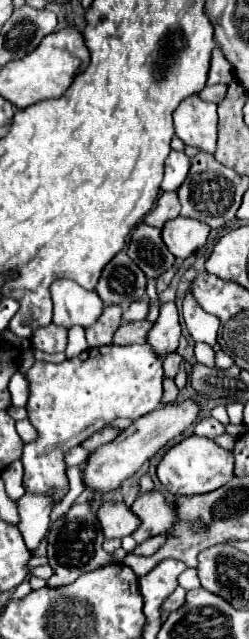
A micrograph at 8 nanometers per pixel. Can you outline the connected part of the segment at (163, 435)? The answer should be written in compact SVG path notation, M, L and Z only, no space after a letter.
M187 398L183 402L161 404L157 410L145 414L145 418L133 420L133 424L121 430L113 442L103 444L89 456L83 470L83 480L87 488L99 490L99 492L109 492L109 490L119 488L121 482L133 476L143 466L143 462L147 462L159 448L163 448L171 438L179 436L185 428L195 424L199 418L199 412L201 412L201 406L195 400Z

